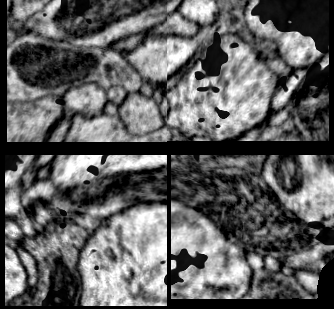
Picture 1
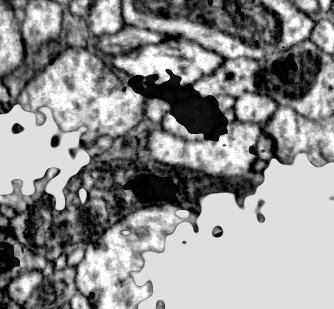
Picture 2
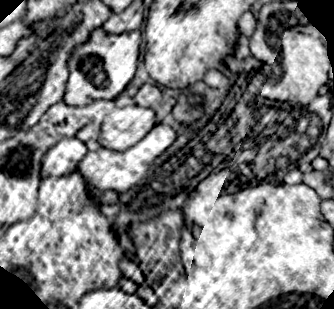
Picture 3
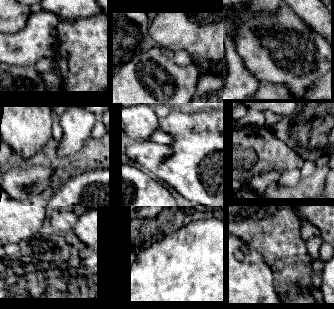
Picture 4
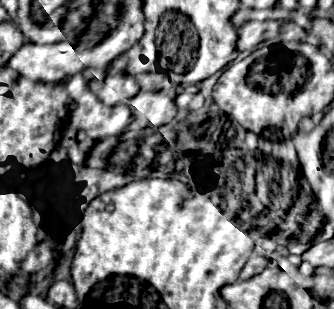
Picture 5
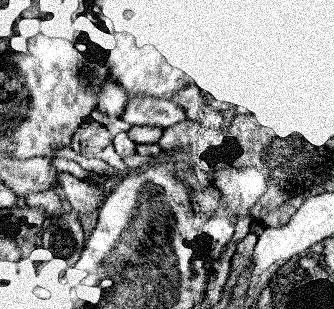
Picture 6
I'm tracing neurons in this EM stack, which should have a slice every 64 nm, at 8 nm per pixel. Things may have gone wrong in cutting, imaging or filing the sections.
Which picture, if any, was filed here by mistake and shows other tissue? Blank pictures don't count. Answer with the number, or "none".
6

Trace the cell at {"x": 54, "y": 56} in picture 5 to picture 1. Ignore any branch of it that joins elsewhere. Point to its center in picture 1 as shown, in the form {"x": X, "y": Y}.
{"x": 91, "y": 101}

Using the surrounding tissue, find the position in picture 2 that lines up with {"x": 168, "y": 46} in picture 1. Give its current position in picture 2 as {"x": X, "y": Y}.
{"x": 146, "y": 59}

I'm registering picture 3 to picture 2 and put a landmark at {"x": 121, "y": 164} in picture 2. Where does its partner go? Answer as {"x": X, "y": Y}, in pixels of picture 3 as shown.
{"x": 212, "y": 115}

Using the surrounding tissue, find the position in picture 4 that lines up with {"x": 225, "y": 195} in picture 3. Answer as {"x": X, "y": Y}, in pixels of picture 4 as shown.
{"x": 181, "y": 226}

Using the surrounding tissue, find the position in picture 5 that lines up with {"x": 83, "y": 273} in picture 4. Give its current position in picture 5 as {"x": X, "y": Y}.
{"x": 148, "y": 130}

